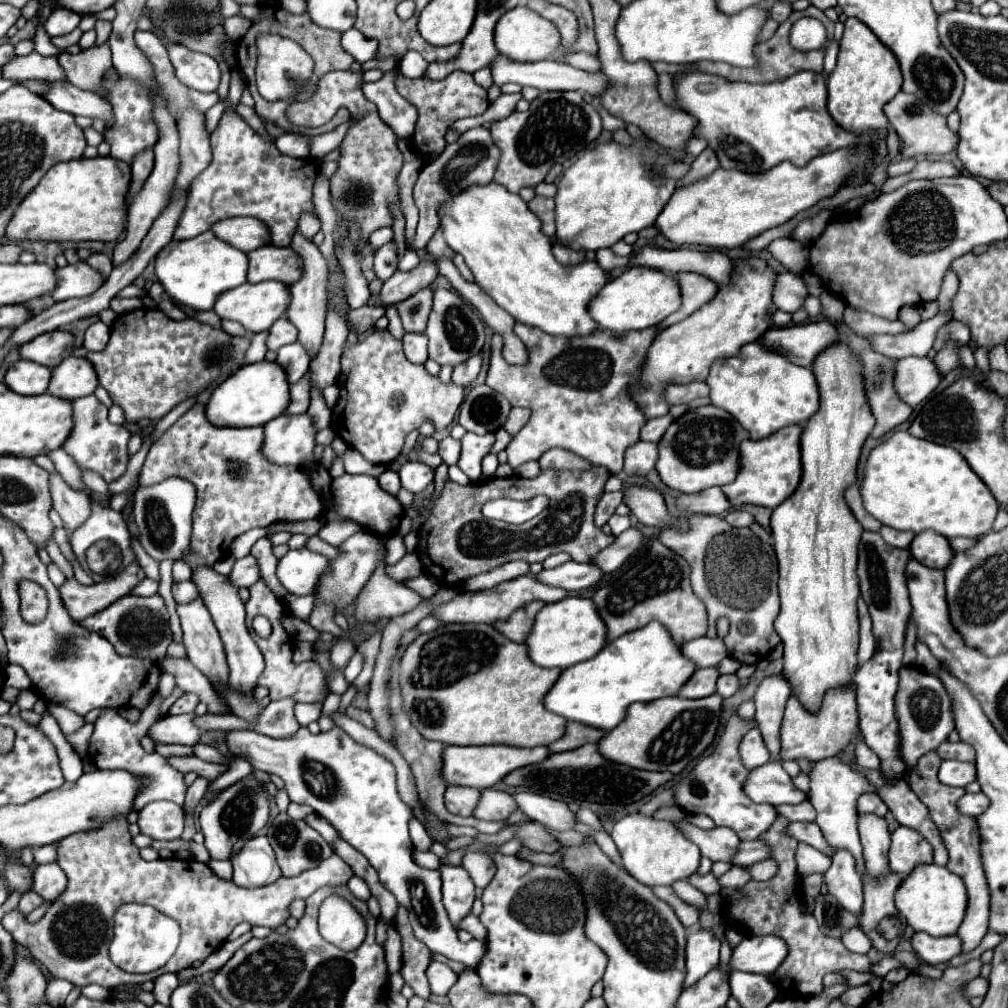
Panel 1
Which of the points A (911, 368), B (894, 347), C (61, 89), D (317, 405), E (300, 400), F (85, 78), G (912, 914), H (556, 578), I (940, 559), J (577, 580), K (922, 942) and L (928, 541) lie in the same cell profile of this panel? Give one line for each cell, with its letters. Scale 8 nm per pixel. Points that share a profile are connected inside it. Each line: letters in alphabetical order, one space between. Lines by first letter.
A
B
C
D
E
F
G
H J
I L
K

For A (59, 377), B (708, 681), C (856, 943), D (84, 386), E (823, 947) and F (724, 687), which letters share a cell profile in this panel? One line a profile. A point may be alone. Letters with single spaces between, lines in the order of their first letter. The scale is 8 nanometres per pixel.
A D
B
C
E
F

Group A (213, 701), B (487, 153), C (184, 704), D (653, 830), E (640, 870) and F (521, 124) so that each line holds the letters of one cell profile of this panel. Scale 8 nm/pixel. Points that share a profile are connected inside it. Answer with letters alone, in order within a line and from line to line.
A
B
C
D E
F

